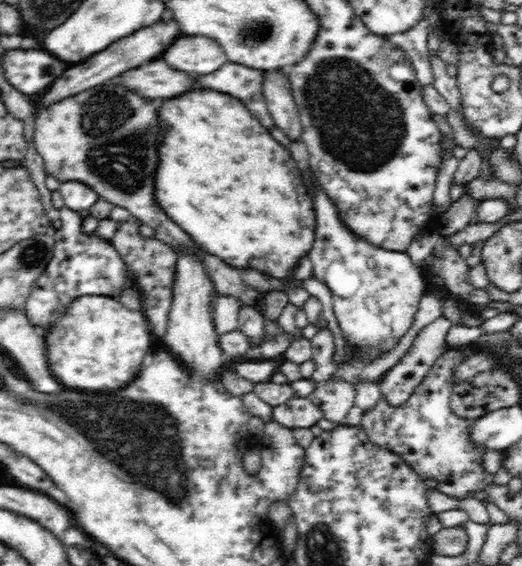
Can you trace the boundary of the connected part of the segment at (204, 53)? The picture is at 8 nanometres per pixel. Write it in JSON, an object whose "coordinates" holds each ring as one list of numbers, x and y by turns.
{"coordinates":[[180,36,166,52,164,60,174,70,210,74,222,68,228,60,226,54,214,40,206,40,202,36]]}

